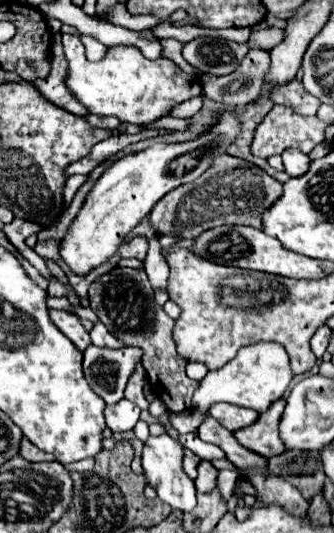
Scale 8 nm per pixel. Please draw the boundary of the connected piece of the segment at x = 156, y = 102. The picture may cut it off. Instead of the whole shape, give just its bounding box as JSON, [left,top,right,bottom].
[63,33,201,125]

